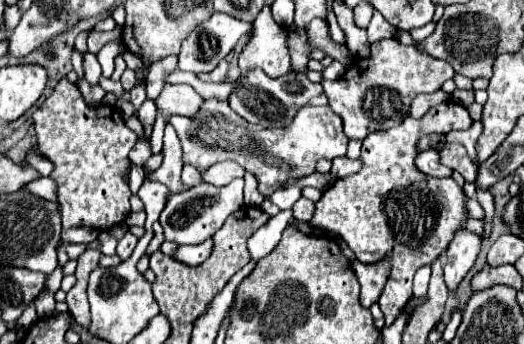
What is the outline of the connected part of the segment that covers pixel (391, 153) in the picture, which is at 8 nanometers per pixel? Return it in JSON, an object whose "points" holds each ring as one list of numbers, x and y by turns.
{"points":[[452,100,430,108,420,120,408,116,396,128,388,132,374,132,362,140,362,160,364,166,360,172,350,174,346,178,338,178,330,188,324,190,324,196,316,202,316,212,312,218,312,226,324,228,328,232,336,232,354,252,360,262,376,262,380,258,388,258,392,262,392,274,386,282,386,288,378,300,380,310,384,312,386,326,390,326,404,310,408,300,412,298,412,278,420,266,432,264,452,242,454,234,466,224,466,194,462,186,458,186,452,178,432,178,416,170,414,158,418,156,416,144,422,134,448,134,452,130,468,130,472,126,472,118,462,104]]}

